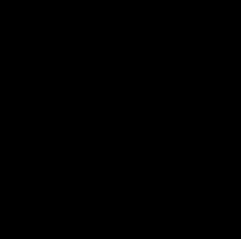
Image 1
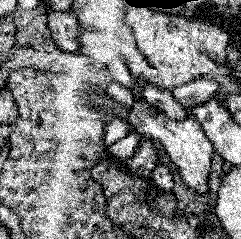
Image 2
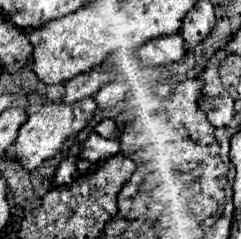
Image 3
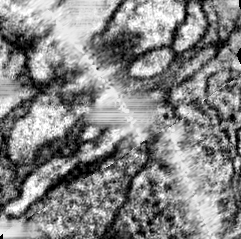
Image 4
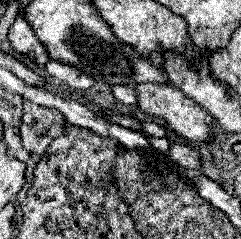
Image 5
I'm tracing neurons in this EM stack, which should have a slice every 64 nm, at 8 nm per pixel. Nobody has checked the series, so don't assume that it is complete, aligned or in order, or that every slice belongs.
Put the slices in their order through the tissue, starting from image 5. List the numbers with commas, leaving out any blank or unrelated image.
5, 4, 3, 2

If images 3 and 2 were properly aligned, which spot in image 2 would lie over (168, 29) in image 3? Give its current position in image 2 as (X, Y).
(87, 31)

